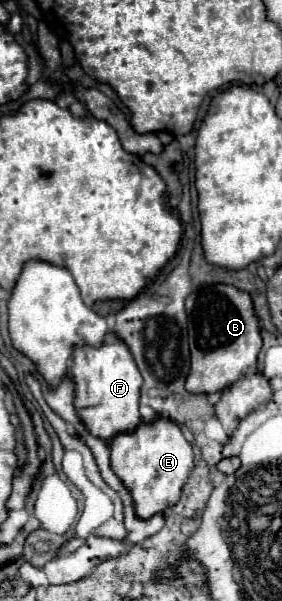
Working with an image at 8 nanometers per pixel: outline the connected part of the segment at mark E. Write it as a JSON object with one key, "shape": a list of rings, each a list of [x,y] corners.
{"shape":[[[160,416],[158,420],[152,420],[152,422],[140,422],[136,426],[136,430],[116,434],[110,440],[110,446],[112,446],[112,458],[110,458],[112,470],[116,472],[116,476],[120,476],[124,486],[132,492],[132,498],[136,500],[136,514],[138,516],[148,518],[148,516],[154,516],[156,512],[164,512],[168,504],[176,504],[176,500],[180,498],[182,486],[194,468],[192,446],[184,438],[184,434],[180,432],[176,422],[172,422],[168,416],[164,416],[164,418]]]}

